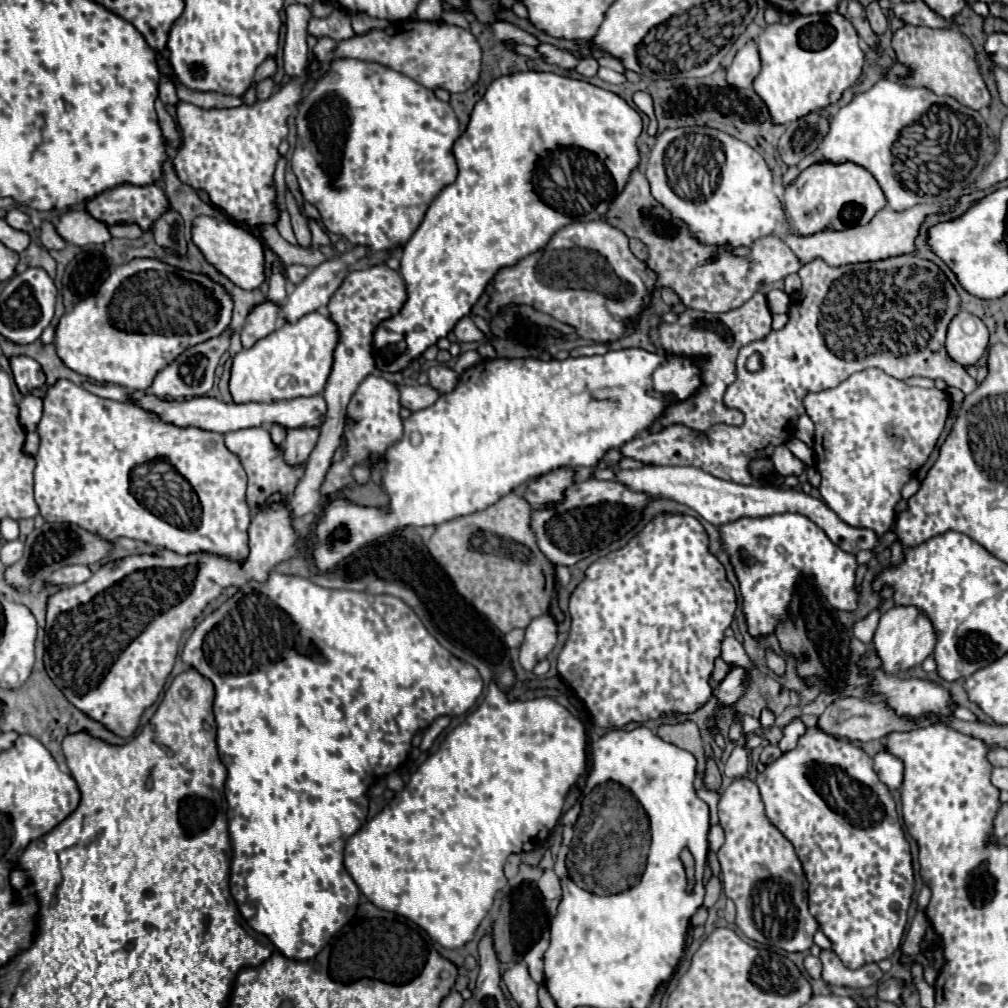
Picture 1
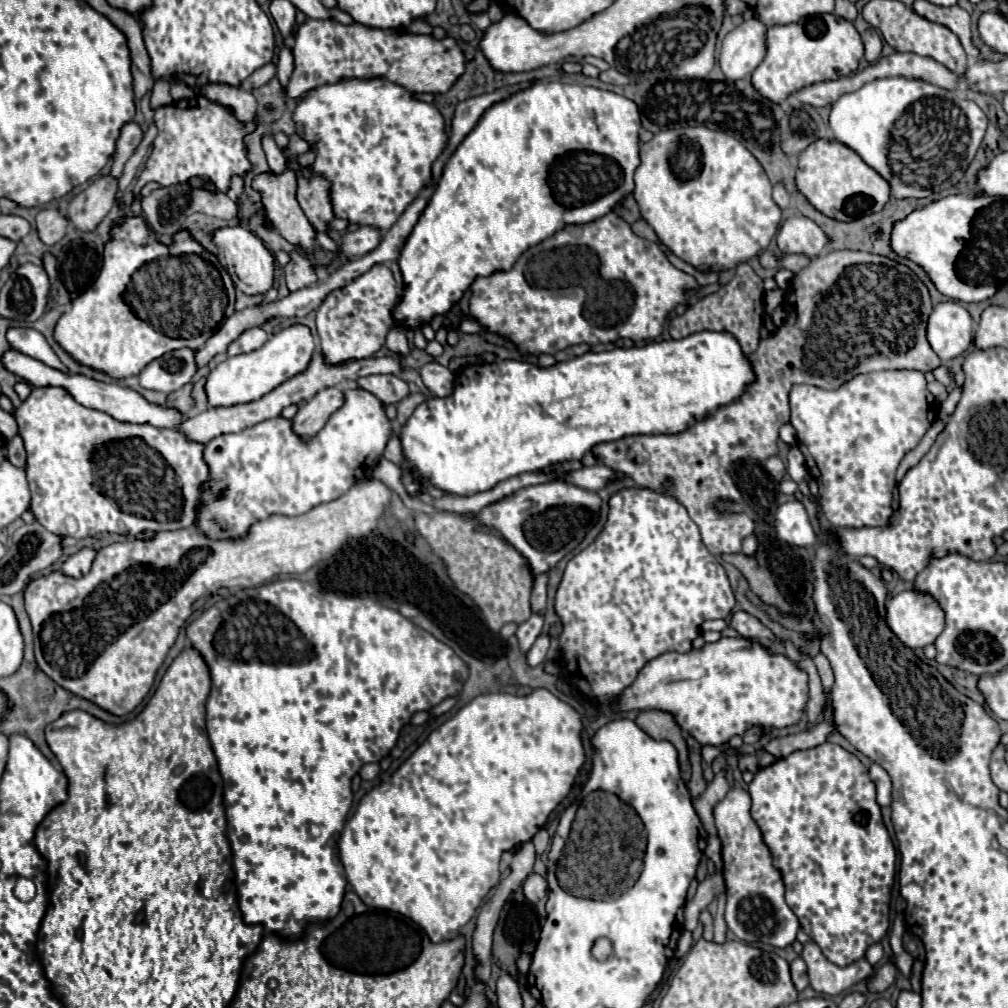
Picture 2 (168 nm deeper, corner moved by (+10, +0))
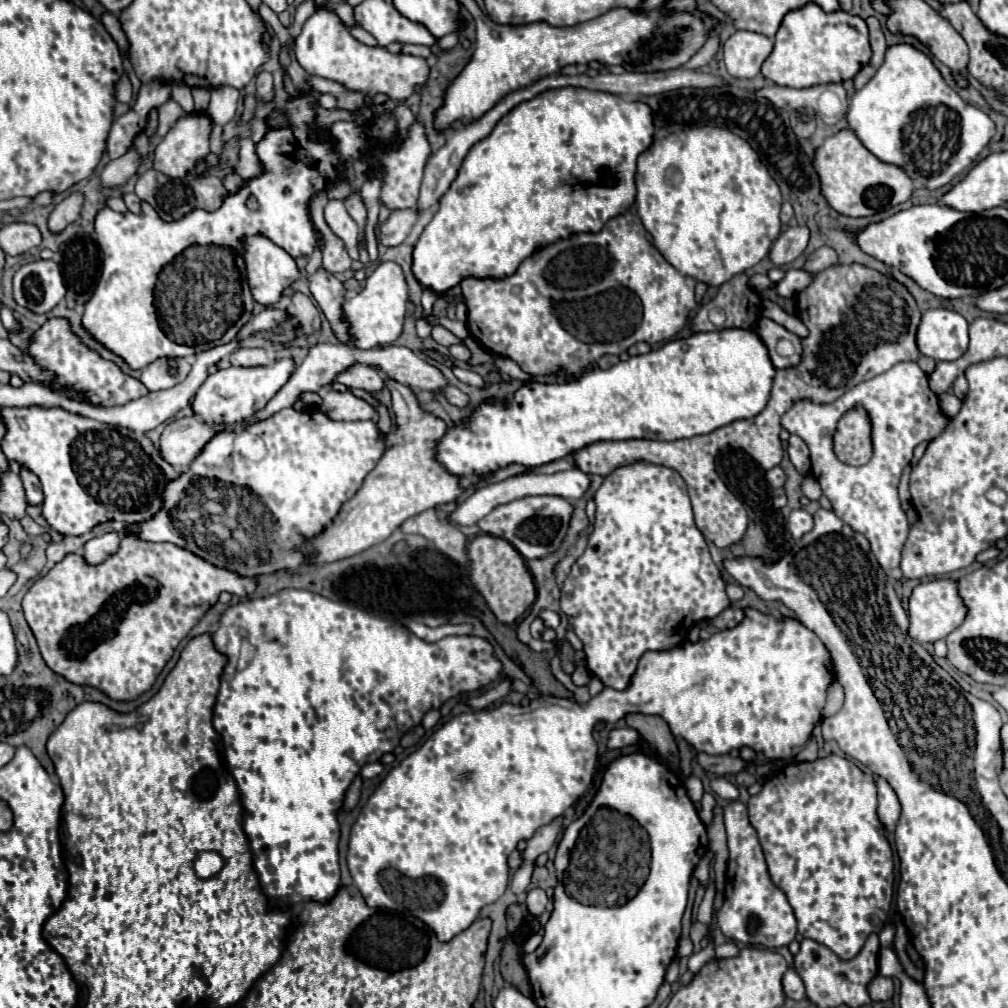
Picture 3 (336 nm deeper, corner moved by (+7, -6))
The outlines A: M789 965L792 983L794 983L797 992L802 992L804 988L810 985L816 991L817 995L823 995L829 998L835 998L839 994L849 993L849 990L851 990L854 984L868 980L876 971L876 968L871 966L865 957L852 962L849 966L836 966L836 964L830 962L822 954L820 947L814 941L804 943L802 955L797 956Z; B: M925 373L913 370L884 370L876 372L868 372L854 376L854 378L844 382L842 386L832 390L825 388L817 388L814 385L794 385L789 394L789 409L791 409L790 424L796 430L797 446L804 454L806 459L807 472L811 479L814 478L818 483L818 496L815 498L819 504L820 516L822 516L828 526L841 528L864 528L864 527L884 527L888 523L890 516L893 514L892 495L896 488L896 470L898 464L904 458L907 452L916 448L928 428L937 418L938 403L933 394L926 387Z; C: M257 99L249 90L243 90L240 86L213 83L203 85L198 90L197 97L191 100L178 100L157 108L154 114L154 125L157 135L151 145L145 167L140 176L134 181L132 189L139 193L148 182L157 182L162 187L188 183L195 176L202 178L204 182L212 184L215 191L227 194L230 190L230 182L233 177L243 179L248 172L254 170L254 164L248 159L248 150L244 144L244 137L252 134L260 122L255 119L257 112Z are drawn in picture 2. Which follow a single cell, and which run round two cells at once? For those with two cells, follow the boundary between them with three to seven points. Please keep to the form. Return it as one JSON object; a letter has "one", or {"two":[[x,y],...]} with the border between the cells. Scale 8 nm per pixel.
{"A":{"two":[[801,955],[806,967],[809,984]]},"B":"one","C":{"two":[[198,94],[201,94],[208,100],[228,106],[241,121],[253,118]]}}

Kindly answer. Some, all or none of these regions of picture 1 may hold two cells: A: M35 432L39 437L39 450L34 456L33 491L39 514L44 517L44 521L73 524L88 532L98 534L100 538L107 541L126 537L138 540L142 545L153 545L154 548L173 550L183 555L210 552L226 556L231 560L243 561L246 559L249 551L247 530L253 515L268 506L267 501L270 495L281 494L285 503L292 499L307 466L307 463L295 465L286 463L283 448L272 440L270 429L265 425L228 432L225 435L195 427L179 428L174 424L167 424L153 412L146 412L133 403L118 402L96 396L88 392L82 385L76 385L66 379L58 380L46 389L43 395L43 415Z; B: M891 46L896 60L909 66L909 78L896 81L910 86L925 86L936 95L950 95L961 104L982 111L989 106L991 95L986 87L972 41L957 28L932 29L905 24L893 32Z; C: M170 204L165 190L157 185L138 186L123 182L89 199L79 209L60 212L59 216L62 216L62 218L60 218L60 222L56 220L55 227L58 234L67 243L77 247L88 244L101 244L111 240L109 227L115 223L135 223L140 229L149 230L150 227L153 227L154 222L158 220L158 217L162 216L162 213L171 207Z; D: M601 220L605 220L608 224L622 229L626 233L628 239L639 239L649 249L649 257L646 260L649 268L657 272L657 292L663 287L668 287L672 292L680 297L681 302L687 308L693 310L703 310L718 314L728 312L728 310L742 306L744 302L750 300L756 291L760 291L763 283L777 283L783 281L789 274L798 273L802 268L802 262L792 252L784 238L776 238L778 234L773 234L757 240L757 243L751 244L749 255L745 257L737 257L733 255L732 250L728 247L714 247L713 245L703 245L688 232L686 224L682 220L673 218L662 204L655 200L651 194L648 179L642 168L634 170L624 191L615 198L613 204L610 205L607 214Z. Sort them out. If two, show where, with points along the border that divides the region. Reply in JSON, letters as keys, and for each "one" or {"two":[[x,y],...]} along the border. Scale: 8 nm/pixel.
{"A":{"two":[[223,435],[225,446],[239,460],[245,471],[246,491],[244,496],[252,515]]},"B":"one","C":{"two":[[84,206],[91,215],[104,221],[109,226]]},"D":"one"}

